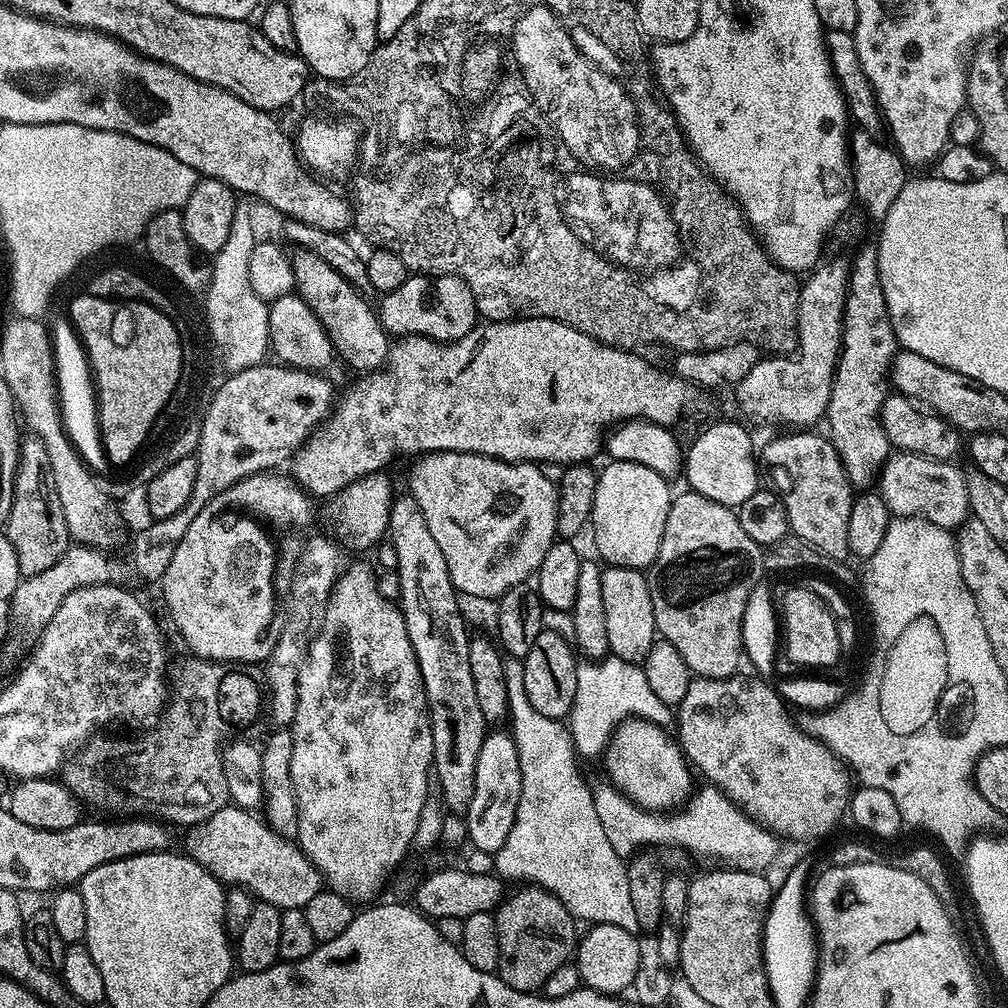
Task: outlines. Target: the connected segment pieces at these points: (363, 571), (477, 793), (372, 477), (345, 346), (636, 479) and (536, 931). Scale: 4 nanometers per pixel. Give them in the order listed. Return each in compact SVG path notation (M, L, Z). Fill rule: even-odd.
M352 564L343 569L336 579L324 614L306 648L303 663L297 674L297 708L290 725L292 749L290 750L290 778L294 786L294 798L298 806L298 834L295 839L306 858L320 872L323 883L329 889L342 894L357 905L364 906L375 901L384 883L393 879L394 873L403 865L404 855L413 847L418 818L427 796L427 771L433 766L431 718L428 713L427 696L423 678L420 677L414 646L411 645L401 609L393 601L379 593L377 573L364 564Z
M492 730L487 733L478 753L477 773L474 774L473 801L466 813L468 821L468 840L480 852L495 854L510 838L514 818L522 790L522 774L518 762L516 741L504 730Z
M365 474L359 480L349 480L341 492L336 492L324 508L323 531L341 549L360 552L376 544L388 531L388 515L391 512L394 493L384 474Z
M305 250L293 257L295 291L314 310L332 342L335 355L357 372L376 371L387 360L390 338L373 305L324 260ZM308 268L308 274L306 274ZM312 268L312 274L310 274Z
M612 460L596 477L590 532L596 535L596 552L605 565L647 570L662 546L666 518L674 499L669 481L646 466Z
M535 886L521 887L521 892L516 892L507 897L504 903L496 909L494 915L498 926L498 966L496 972L500 980L506 982L519 992L539 993L543 989L546 978L558 970L558 966L569 963L573 959L578 943L577 921L566 910L564 903L554 894L544 888Z

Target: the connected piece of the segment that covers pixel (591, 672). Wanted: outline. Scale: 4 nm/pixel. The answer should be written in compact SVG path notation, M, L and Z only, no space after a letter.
M614 655L585 665L585 668L584 665L577 667L574 702L566 720L576 751L581 757L599 757L607 748L608 739L623 720L639 718L661 726L668 726L671 720L673 723L673 709L666 702L661 702L654 690L650 690L650 682L646 682L646 674L641 665L622 662L622 658Z

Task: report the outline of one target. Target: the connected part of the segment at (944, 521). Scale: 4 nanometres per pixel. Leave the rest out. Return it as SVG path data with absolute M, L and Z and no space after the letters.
M896 452L889 455L883 466L878 491L893 517L922 516L938 526L956 530L970 516L965 473L959 472L956 466L952 462L915 456L912 452Z

